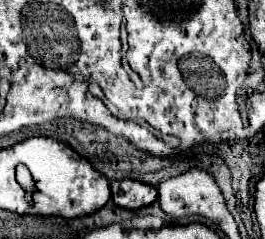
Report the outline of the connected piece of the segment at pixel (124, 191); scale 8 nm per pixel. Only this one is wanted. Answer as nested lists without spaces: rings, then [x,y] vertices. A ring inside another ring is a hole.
[[[117,180],[111,184],[111,194],[113,202],[127,210],[139,210],[157,200],[157,190],[153,186],[135,180]]]

